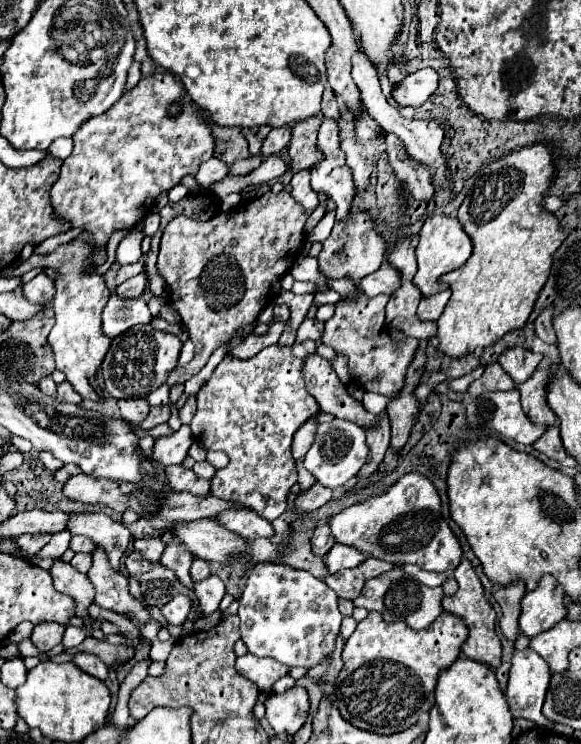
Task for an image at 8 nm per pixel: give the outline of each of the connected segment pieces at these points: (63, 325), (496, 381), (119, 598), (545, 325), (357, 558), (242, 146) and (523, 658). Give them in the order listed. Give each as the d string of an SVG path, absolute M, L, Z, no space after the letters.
M70 242L56 248L56 252L48 256L32 254L28 260L24 260L20 266L7 270L10 277L22 276L30 270L38 267L51 267L58 270L56 280L56 294L52 300L52 308L56 312L56 322L50 330L48 342L54 350L56 368L66 374L66 380L74 386L74 390L84 398L98 402L100 394L96 386L90 382L98 376L98 368L102 364L102 356L106 356L110 348L110 338L102 332L102 308L106 306L106 300L110 300L110 290L104 284L104 278L98 274L88 274L86 268L92 266L90 260L92 246L84 242Z
M494 362L494 364L488 364L484 374L468 386L468 394L474 398L474 396L480 396L482 392L512 390L512 388L516 388L512 378L502 370L502 366L498 362Z
M96 548L92 552L94 564L88 570L88 578L96 590L94 600L106 608L106 610L114 610L114 612L130 612L134 614L134 618L142 624L150 618L150 614L144 610L144 604L140 600L134 600L128 592L128 580L124 574L112 570L106 550L104 548Z
M544 308L534 322L538 338L544 340L546 344L556 344L556 336L552 330L552 316L554 316L554 308Z
M334 544L328 554L324 556L324 562L326 562L326 568L330 574L342 570L342 568L354 568L358 566L362 560L366 558L364 552L360 550L354 550L350 546L344 546L344 544Z
M212 124L212 134L218 140L216 158L220 160L246 160L250 158L248 140L240 128L222 128Z
M530 648L514 652L506 688L508 706L514 718L526 718L542 728L554 724L542 716L542 704L550 682L548 664Z

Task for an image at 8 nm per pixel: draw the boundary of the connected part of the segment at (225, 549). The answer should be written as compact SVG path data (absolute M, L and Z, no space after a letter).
M176 520L168 532L174 538L182 540L182 544L202 560L228 562L230 556L236 556L244 550L244 544L242 540L238 540L238 534L222 528L216 520Z

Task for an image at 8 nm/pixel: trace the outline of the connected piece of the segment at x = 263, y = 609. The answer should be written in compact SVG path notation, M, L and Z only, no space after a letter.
M260 562L250 570L246 588L240 596L238 616L242 642L250 654L268 656L286 666L304 668L314 668L328 660L334 652L342 622L334 590L310 572L274 562Z

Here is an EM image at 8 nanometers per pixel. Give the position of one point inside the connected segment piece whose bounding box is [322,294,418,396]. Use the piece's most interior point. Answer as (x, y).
(356, 330)

